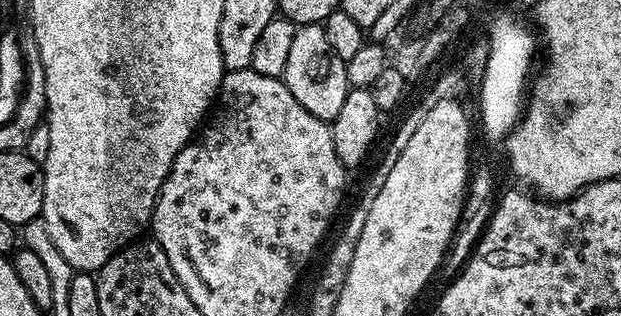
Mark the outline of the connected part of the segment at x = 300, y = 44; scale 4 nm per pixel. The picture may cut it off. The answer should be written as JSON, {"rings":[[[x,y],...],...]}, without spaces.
{"rings":[[[324,26],[298,27],[295,41],[291,44],[291,54],[287,56],[287,69],[283,78],[287,89],[295,93],[295,101],[299,101],[307,113],[315,113],[315,117],[332,121],[339,109],[343,109],[343,101],[351,89],[345,64],[346,60],[335,57],[331,44],[327,42]]]}

